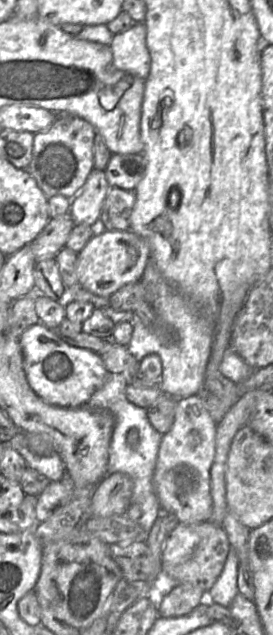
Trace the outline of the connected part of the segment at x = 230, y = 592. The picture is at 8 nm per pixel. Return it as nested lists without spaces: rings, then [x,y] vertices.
[[[230,547],[223,570],[212,588],[207,592],[207,599],[211,602],[229,607],[238,593],[237,574],[238,557]]]

